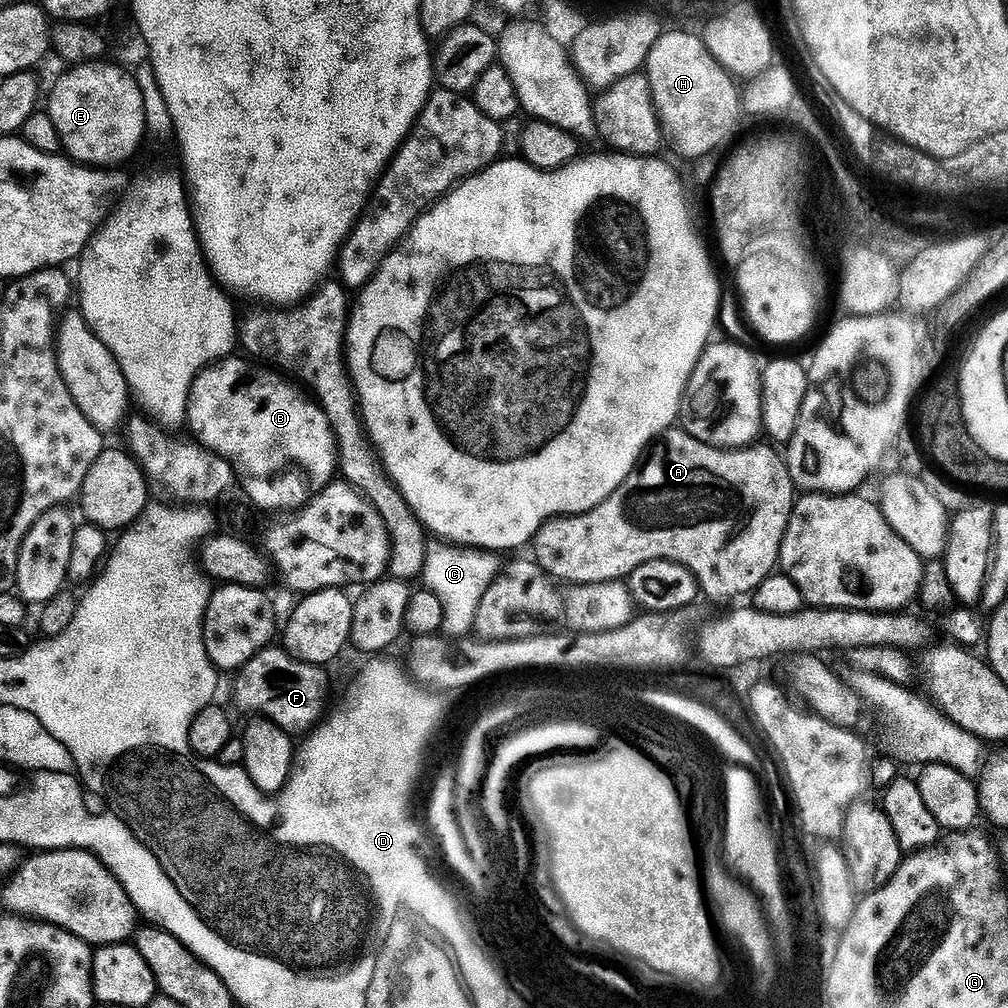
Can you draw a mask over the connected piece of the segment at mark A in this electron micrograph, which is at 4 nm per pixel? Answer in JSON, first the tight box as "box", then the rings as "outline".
{"box":[534,430,798,600],"outline":[[[683,430],[665,432],[651,445],[646,459],[637,467],[636,471],[630,473],[622,482],[622,486],[618,486],[618,490],[614,490],[614,494],[606,497],[601,504],[591,508],[589,512],[580,512],[576,516],[558,516],[554,520],[546,521],[540,527],[534,541],[535,563],[539,564],[540,569],[547,572],[553,581],[565,580],[565,585],[571,586],[573,584],[599,584],[606,580],[620,582],[630,577],[632,572],[638,570],[643,564],[655,560],[672,560],[674,563],[688,568],[696,576],[703,595],[708,595],[712,600],[730,600],[734,596],[744,596],[747,592],[748,595],[755,593],[756,587],[767,576],[771,576],[777,571],[780,564],[780,547],[784,541],[788,523],[792,520],[793,507],[798,499],[798,489],[790,478],[787,459],[781,453],[779,456],[772,448],[760,447],[749,446],[735,450],[716,448],[713,444],[702,442]]]}

